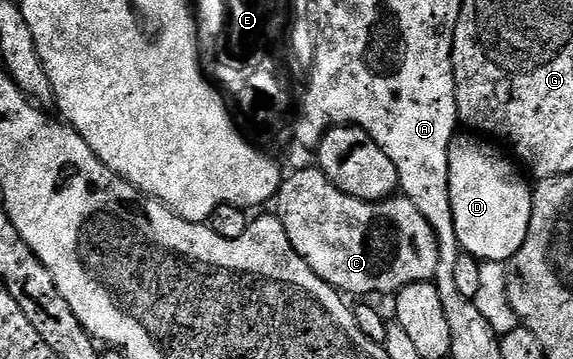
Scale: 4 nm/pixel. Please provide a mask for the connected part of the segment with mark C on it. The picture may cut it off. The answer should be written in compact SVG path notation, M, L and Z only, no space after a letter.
M312 168L301 169L290 177L288 174L282 180L275 198L275 215L283 223L283 231L287 231L293 250L305 260L311 271L315 271L315 275L319 275L319 279L342 294L354 293L357 299L369 299L372 293L395 295L408 285L433 281L439 263L437 237L411 199L404 195L386 197L384 201L355 199L339 192L320 168Z

